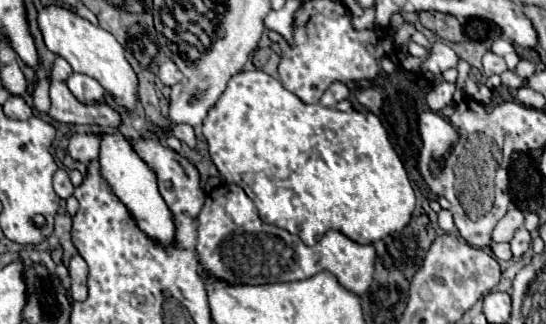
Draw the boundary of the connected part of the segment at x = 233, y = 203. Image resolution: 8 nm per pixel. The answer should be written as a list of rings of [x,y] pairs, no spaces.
[[[226,183],[214,189],[206,197],[198,221],[200,227],[196,251],[200,265],[206,275],[220,279],[228,285],[264,285],[278,281],[280,283],[300,281],[312,277],[318,271],[334,273],[346,289],[358,295],[362,295],[372,283],[376,261],[374,245],[360,245],[340,231],[328,231],[316,245],[308,247],[286,229],[264,223],[252,199],[238,185]]]

